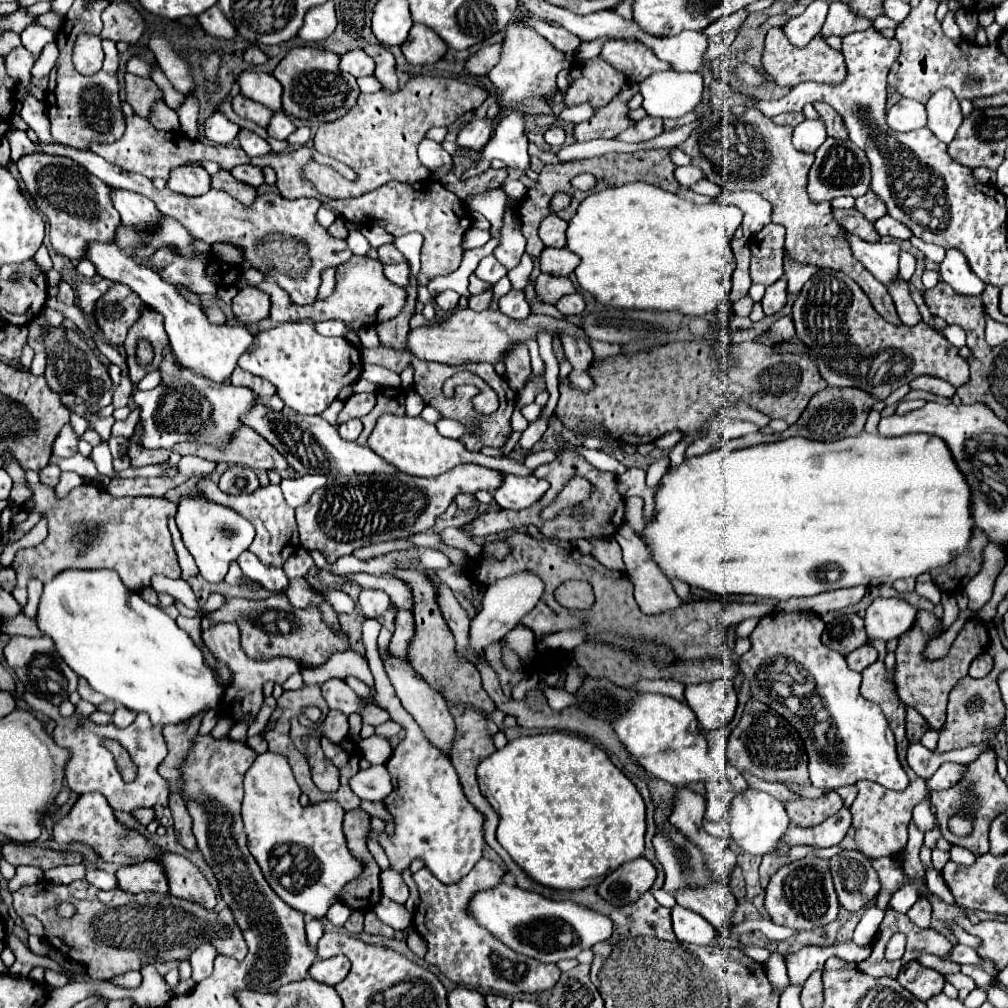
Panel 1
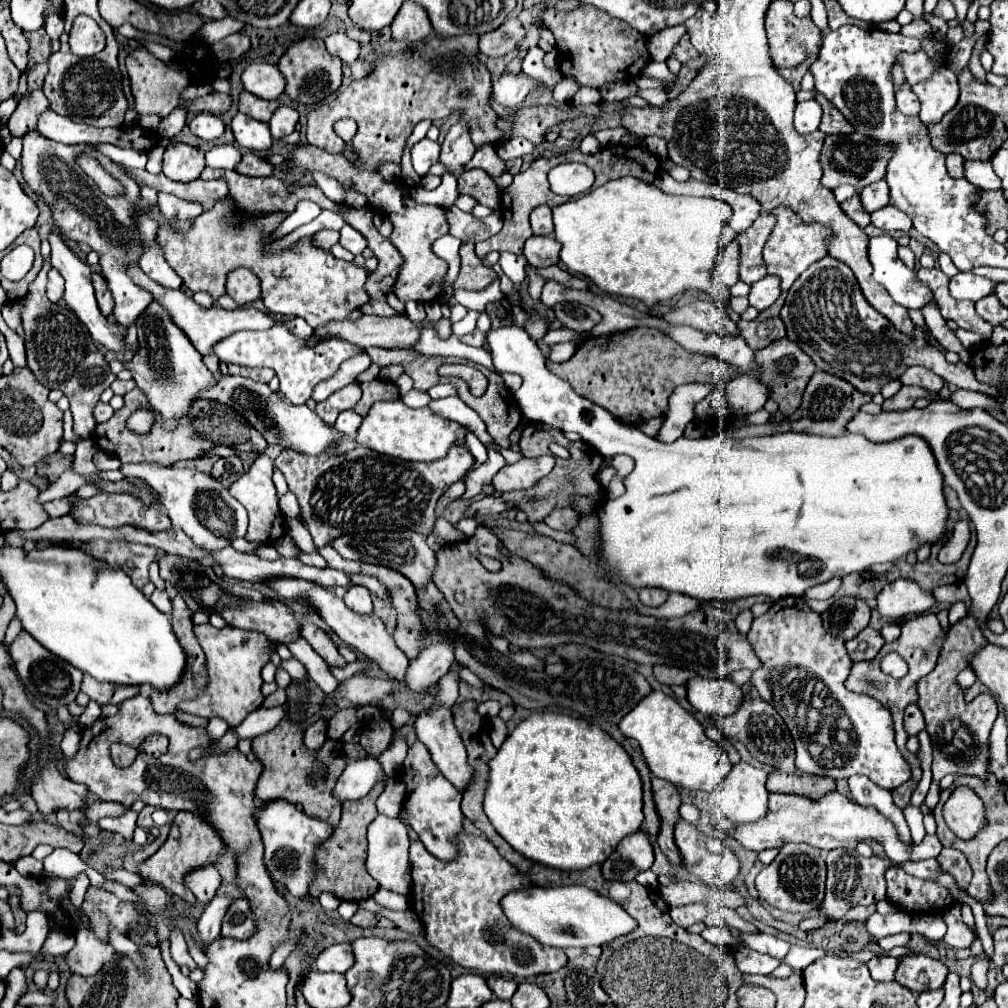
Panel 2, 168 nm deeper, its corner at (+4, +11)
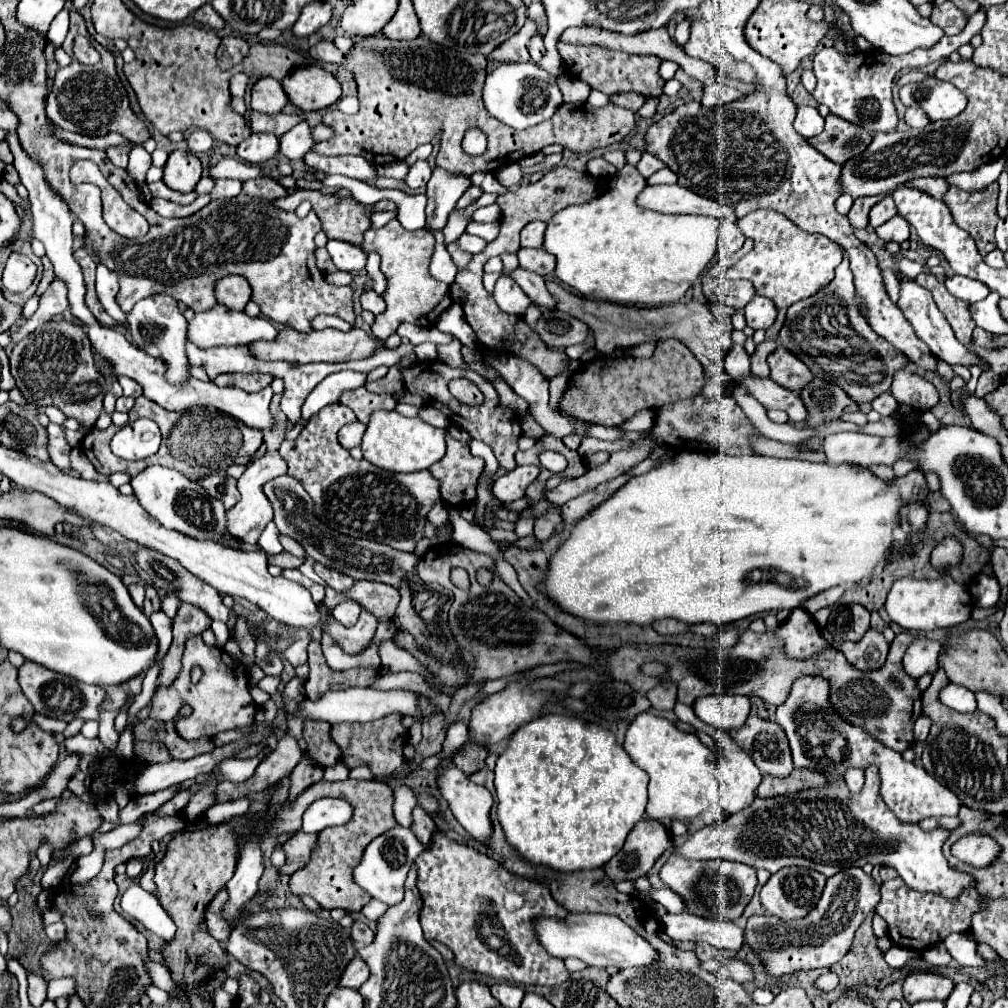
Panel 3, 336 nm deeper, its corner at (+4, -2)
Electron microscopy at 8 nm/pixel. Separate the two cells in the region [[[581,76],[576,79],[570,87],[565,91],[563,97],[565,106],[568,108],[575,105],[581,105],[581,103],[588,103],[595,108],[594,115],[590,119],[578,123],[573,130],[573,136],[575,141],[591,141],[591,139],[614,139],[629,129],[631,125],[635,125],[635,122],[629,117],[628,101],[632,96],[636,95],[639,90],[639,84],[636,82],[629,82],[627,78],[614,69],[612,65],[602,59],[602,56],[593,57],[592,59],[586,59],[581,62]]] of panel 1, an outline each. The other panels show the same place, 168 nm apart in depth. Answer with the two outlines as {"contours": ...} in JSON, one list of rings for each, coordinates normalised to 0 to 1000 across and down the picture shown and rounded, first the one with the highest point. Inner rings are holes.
{"contours":[[[[597,56],[576,62],[576,75],[561,90],[559,96],[563,107],[583,102],[594,108],[613,95],[622,77],[597,59]]],[[[622,80],[612,96],[605,102],[590,108],[585,118],[573,122],[568,129],[570,140],[586,140],[586,138],[609,138],[624,128],[630,121],[624,116],[623,100],[631,94],[634,83]]]]}

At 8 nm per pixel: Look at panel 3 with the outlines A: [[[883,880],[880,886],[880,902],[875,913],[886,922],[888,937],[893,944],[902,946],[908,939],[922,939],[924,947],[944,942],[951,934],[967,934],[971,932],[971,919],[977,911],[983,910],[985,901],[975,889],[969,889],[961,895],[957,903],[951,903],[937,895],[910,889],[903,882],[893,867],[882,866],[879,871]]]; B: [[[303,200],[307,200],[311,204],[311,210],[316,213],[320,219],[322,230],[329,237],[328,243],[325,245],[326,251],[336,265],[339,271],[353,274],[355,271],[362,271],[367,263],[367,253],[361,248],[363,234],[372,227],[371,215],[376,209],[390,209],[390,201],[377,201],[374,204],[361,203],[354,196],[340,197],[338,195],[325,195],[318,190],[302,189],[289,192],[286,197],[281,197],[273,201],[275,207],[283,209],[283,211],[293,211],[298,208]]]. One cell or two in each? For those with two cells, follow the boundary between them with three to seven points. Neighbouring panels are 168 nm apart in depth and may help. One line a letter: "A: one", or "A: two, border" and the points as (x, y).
A: one
B: two, border (329, 240), (345, 240), (360, 246)

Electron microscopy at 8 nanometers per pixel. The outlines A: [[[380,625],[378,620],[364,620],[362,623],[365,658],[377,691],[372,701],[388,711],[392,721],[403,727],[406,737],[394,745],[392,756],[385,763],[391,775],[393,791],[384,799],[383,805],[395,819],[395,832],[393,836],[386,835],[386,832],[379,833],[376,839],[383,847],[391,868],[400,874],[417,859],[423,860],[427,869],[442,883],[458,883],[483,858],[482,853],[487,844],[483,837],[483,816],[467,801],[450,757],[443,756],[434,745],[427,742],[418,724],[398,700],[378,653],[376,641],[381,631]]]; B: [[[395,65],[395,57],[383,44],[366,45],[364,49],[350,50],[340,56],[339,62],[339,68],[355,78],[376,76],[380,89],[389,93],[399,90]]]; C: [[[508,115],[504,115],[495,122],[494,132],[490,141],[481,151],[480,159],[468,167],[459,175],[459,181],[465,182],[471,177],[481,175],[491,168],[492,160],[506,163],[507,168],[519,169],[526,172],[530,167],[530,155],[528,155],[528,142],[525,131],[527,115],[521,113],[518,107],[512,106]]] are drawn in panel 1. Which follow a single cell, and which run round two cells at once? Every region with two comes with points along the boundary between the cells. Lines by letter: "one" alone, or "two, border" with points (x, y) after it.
A: one
B: two, border (362, 50), (373, 61), (373, 74)
C: one

